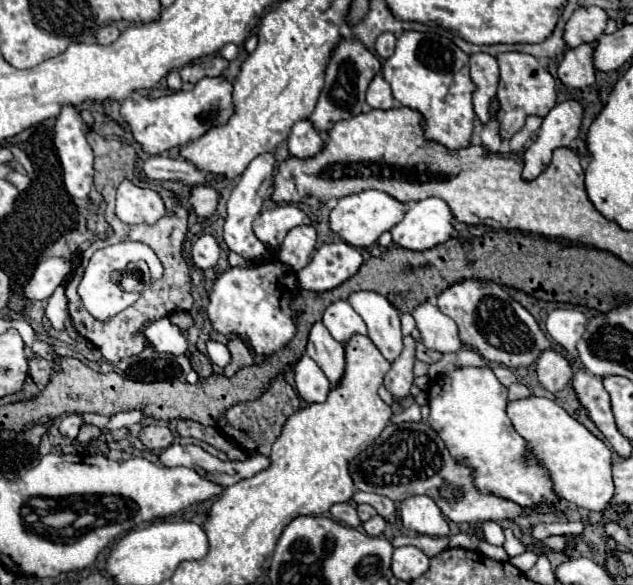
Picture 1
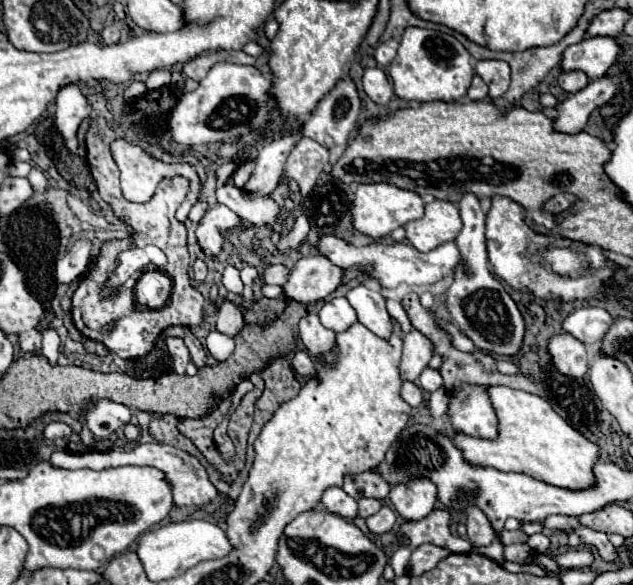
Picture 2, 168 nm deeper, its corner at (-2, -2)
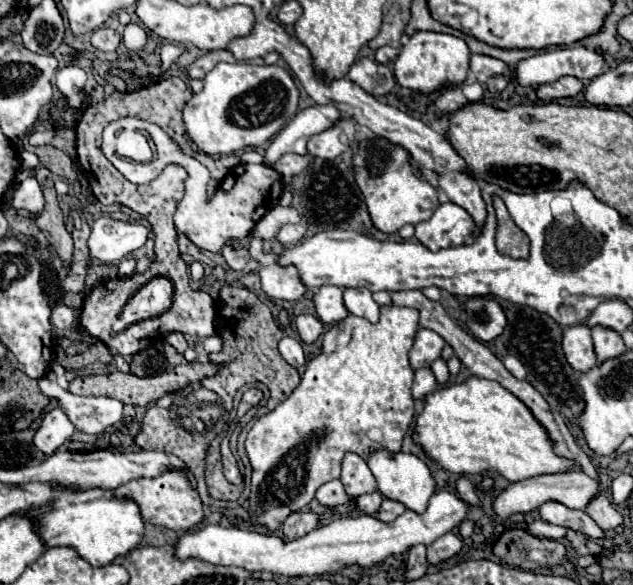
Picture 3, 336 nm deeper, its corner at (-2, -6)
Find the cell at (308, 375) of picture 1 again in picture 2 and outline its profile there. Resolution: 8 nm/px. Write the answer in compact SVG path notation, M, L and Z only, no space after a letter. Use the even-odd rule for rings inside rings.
M297 350L297 352L293 354L291 366L295 368L295 372L297 372L299 376L305 376L305 378L315 376L315 364L311 362L311 358L309 358L309 354L307 354L305 350Z

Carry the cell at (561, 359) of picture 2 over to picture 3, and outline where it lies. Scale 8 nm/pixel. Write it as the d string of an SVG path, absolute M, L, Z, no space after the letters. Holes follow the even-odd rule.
M585 324L565 328L561 346L569 366L575 372L589 372L591 368L595 368L597 360L595 360L593 342L591 342L591 330Z

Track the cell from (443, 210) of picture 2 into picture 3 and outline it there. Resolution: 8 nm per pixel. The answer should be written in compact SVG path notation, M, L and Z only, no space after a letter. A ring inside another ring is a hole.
M447 202L441 204L427 222L415 224L415 238L431 252L437 252L441 248L465 244L473 226L471 216L461 206Z

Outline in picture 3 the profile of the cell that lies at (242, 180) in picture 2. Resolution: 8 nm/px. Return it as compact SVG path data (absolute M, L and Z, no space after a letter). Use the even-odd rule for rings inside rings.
M149 128L151 140L155 142L155 158L149 162L133 162L133 160L117 160L113 162L113 154L111 154L111 164L131 182L131 184L148 184L154 180L167 164L179 164L187 170L189 178L185 182L185 198L183 202L179 202L177 212L175 212L175 226L179 234L187 234L187 238L201 250L209 250L213 254L219 254L223 250L223 244L227 238L245 238L251 228L257 224L257 220L269 212L283 190L283 182L281 176L265 166L265 164L239 164L231 170L231 174L225 176L225 180L221 182L219 190L215 192L215 196L209 200L205 186L207 186L207 168L197 162L195 158L183 154L177 144L165 134L165 138L161 140L161 136L153 136L159 130Z

